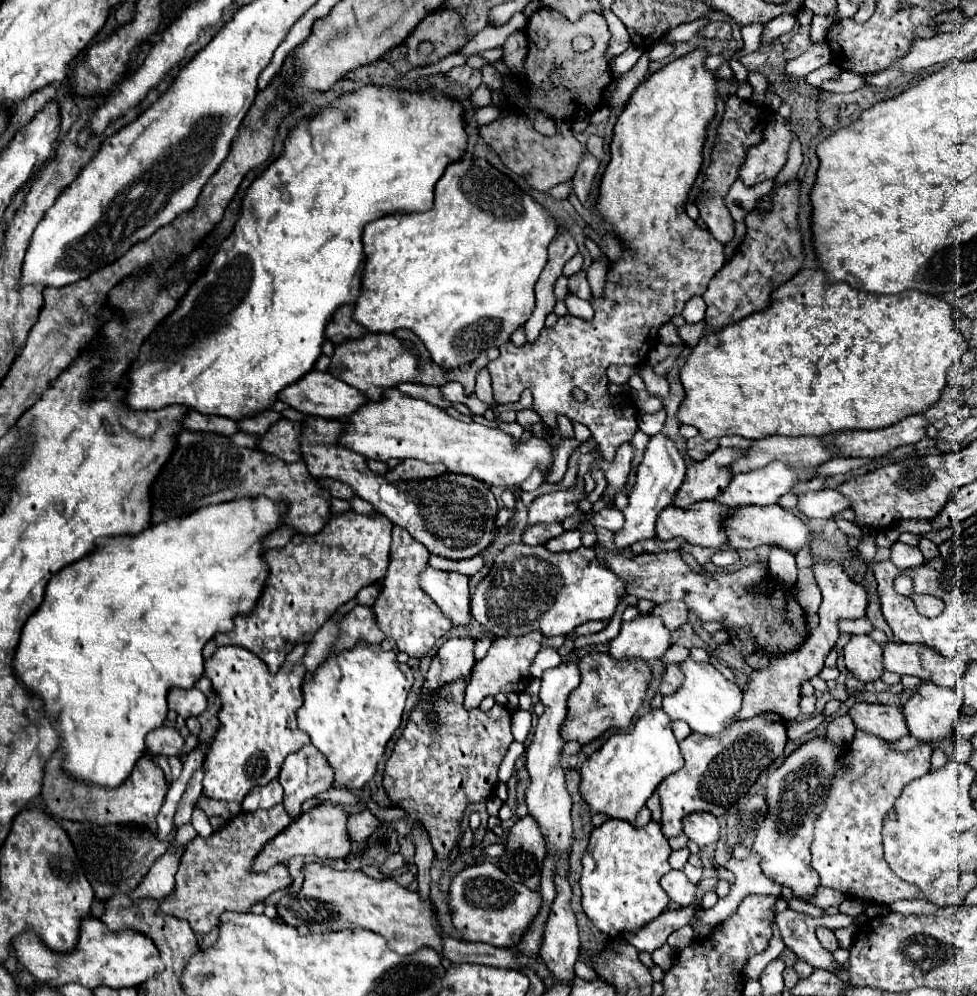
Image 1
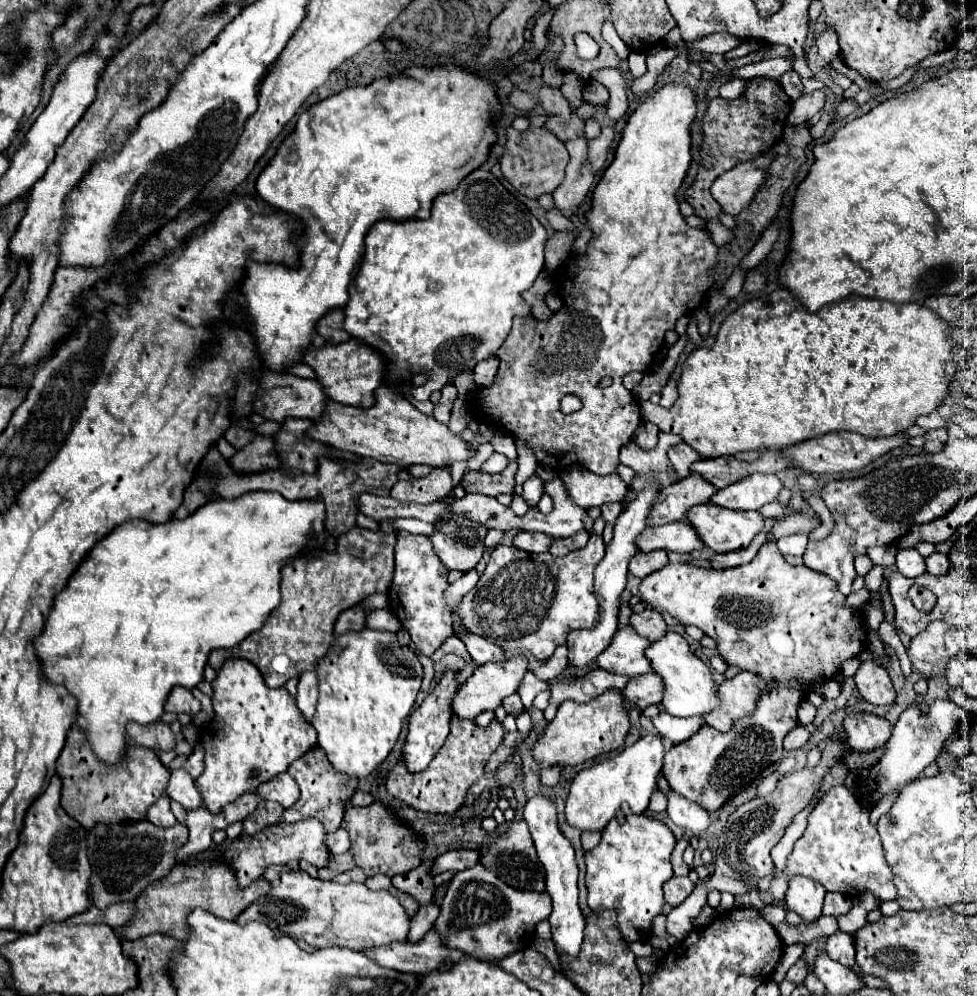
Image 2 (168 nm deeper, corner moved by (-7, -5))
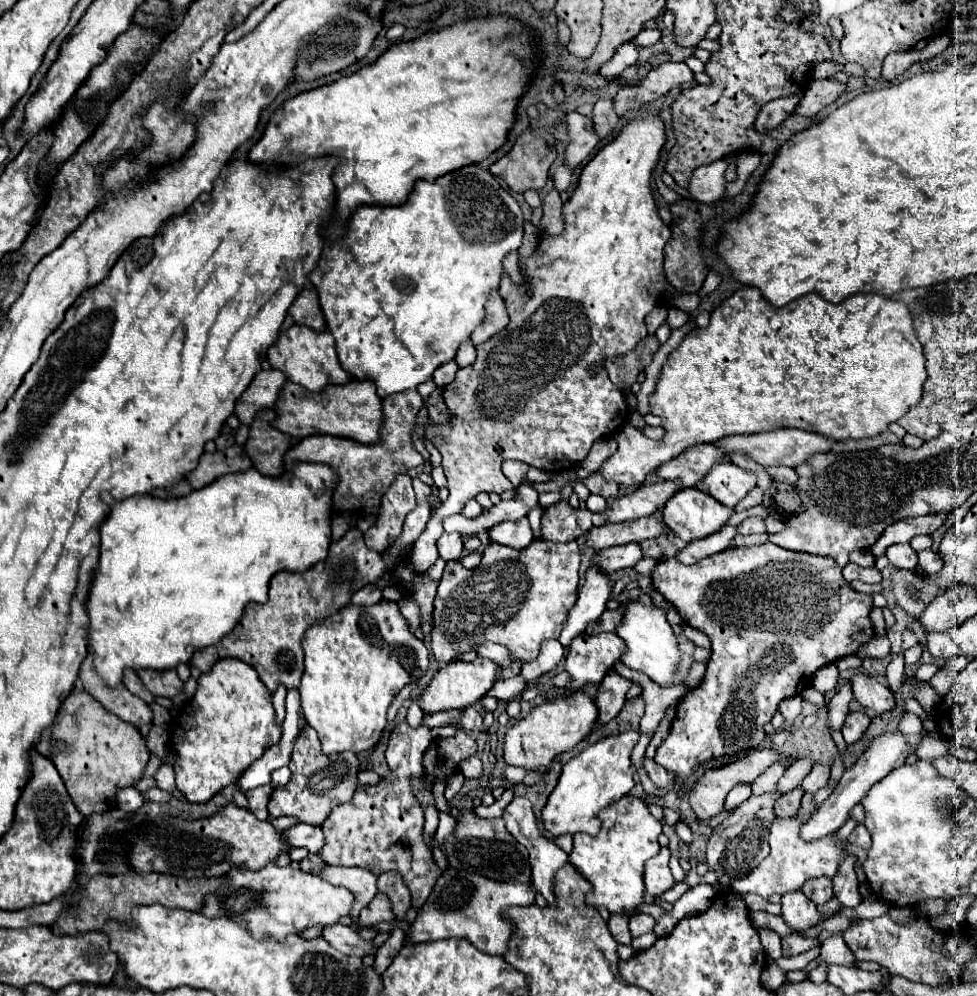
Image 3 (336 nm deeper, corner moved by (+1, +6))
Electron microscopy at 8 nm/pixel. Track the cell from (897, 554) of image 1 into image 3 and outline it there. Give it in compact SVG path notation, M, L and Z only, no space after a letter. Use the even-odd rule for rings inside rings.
M909 543L893 545L885 551L885 555L887 555L889 563L899 569L915 569L915 565L917 565L917 553L913 551L913 547Z

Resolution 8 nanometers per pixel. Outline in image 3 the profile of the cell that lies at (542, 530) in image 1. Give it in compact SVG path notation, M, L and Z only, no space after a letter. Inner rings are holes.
M527 517L517 521L501 521L489 529L489 535L491 535L491 541L497 541L513 549L525 549L535 539Z

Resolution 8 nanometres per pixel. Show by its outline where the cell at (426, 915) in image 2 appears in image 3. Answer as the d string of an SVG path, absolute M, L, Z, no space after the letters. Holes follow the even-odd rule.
M395 927L389 933L389 939L381 945L377 957L375 957L375 965L377 965L377 973L383 973L387 969L387 965L393 961L393 957L401 951L405 941L405 931L401 927Z

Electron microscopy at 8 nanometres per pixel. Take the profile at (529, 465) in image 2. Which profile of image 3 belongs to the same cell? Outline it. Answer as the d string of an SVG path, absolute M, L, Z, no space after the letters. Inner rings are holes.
M505 461L503 463L503 473L513 483L513 487L521 485L521 481L525 479L527 469L529 469L529 465L523 463L523 461Z

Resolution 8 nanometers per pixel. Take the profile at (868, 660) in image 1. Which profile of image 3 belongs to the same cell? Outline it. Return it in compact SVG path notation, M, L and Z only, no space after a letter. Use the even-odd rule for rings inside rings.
M863 671L853 675L851 689L853 689L853 697L863 707L869 707L869 709L873 709L877 713L885 713L885 711L895 707L895 699L893 699L891 689L887 685L875 681L871 675L867 675Z

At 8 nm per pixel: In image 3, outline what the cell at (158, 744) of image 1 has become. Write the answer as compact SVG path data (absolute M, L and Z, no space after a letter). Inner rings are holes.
M87 655L87 659L83 661L81 671L79 671L79 679L83 681L85 691L89 691L107 711L111 711L119 719L123 719L135 727L141 727L145 723L153 723L153 711L147 707L147 703L143 703L135 695L131 695L123 685L111 689L101 683L97 673L93 671L91 655Z

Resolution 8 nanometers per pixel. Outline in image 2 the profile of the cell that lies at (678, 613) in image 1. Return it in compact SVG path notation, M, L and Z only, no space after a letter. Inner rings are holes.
M647 608L647 610L639 612L639 614L631 614L629 626L639 636L645 636L647 640L659 640L667 632L667 624L661 618L661 614L657 610L651 610L651 608Z

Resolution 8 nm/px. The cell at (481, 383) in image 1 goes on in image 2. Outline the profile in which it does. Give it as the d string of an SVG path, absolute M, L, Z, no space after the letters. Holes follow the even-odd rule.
M495 354L489 356L485 362L477 364L477 366L475 366L475 384L477 384L479 388L489 386L489 384L493 382L495 374L497 374L497 366L499 366L499 360L497 360Z

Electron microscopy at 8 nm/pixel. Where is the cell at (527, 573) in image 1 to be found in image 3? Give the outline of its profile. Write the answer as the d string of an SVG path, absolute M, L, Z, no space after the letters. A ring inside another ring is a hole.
M535 539L527 549L511 549L511 547L505 547L505 545L499 545L495 541L491 541L485 551L483 551L483 557L481 557L481 563L473 569L465 569L459 561L447 561L445 565L445 571L443 571L443 577L441 577L441 583L439 583L439 589L437 589L437 597L435 597L435 623L433 623L433 629L431 629L431 649L433 649L433 655L437 657L437 661L441 663L449 663L455 653L463 653L467 651L467 647L475 647L477 643L483 643L483 641L493 641L493 643L499 643L499 645L505 645L511 653L513 653L513 659L521 661L521 663L527 663L527 661L533 661L537 655L539 655L539 645L541 641L545 639L557 639L557 633L561 633L561 625L563 625L563 617L565 613L573 607L573 601L577 601L577 585L579 585L579 565L581 565L581 549L579 549L579 543L577 541L569 541L569 543L561 543L561 545L553 545L549 541L543 541L543 539Z

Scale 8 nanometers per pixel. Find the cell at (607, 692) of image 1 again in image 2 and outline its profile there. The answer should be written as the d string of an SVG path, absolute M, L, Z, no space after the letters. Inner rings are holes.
M607 690L605 694L585 704L577 704L573 700L563 702L557 708L555 718L547 724L543 734L533 744L533 750L531 750L533 760L543 768L575 766L575 764L593 760L605 752L617 750L619 746L623 746L625 736L629 732L629 718L627 718L627 710L623 708L623 700L625 698L621 696L621 692Z

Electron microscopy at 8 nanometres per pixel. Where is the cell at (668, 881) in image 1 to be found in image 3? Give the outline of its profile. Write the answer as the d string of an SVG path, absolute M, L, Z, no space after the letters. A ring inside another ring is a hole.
M663 847L657 857L649 859L645 865L645 891L651 897L659 897L663 891L671 889L675 879L669 869L669 849Z

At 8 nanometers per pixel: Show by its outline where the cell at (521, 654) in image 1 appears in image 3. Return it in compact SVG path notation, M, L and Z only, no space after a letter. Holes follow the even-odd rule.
M477 657L475 661L451 661L449 665L441 667L437 671L437 675L431 679L431 683L425 687L423 697L421 697L421 709L425 713L437 713L437 711L451 711L451 709L465 709L469 705L473 705L475 701L479 701L481 697L485 697L497 677L501 673L501 667L489 659L481 659Z

